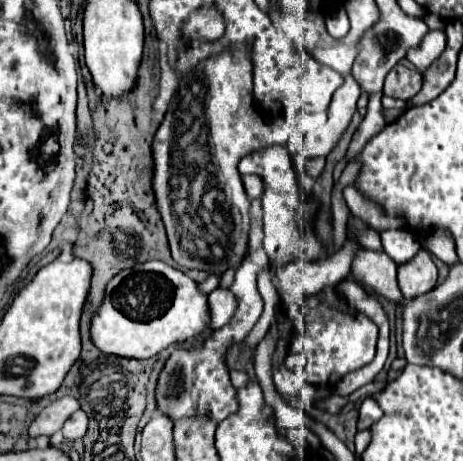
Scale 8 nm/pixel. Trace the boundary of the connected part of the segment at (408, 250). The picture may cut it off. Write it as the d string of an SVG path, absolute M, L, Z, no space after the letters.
M386 230L386 232L380 232L380 238L382 238L384 252L396 264L412 260L420 248L418 236L414 236L414 232L410 230Z

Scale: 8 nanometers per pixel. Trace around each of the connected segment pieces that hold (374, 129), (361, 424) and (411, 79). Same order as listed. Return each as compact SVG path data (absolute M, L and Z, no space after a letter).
M370 96L370 102L368 102L368 114L366 118L362 120L360 128L356 130L352 142L350 142L350 148L348 148L348 154L346 158L350 160L350 156L354 156L354 152L358 152L358 148L362 148L362 144L366 144L370 140L370 136L376 136L388 122L386 122L386 116L384 116L384 108L380 104L380 98L382 96Z
M368 396L362 406L360 406L360 418L358 418L358 430L364 430L364 428L370 428L376 420L382 418L382 408L378 406L378 402Z
M396 64L384 82L384 94L392 96L392 98L402 98L402 100L410 100L412 96L416 96L422 88L422 76L416 68L408 68L404 64Z

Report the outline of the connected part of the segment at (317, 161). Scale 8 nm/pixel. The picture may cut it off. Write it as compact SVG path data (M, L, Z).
M318 156L318 158L308 158L306 160L306 172L310 178L318 180L318 176L322 174L322 168L324 168L324 158Z

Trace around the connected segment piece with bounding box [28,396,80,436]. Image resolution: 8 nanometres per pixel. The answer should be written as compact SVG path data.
M64 396L56 402L52 402L50 406L46 406L30 424L30 436L42 436L42 434L54 434L58 432L64 422L68 420L68 416L72 416L76 410L80 408L78 400L74 396Z

